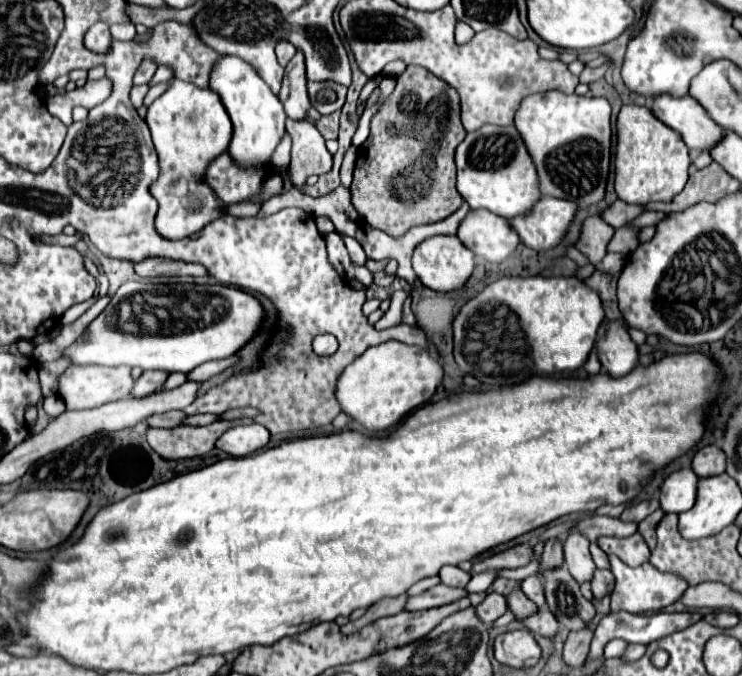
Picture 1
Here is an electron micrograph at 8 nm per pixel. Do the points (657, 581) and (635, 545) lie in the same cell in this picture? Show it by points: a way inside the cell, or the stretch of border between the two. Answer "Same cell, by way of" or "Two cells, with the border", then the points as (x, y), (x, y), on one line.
Two cells, with the border (609, 556), (617, 554), (627, 565), (630, 565), (631, 567), (636, 567), (642, 565), (643, 563), (649, 562)

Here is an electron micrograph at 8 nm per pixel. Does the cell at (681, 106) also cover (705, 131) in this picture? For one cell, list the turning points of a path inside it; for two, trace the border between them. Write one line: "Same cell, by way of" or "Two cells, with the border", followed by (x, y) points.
Same cell, by way of (704, 132)

